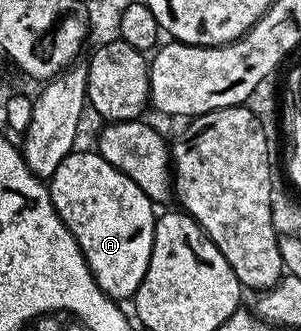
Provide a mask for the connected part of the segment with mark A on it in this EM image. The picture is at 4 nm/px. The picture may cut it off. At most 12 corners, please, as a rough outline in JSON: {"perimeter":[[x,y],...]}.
{"perimeter":[[96,151],[48,179],[100,291],[133,298],[155,202]]}

